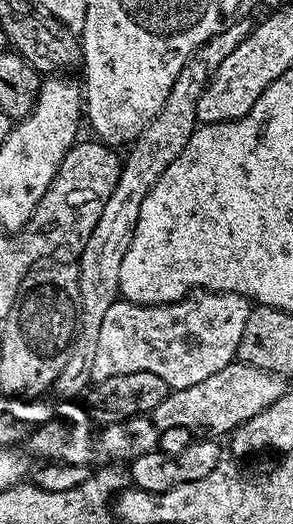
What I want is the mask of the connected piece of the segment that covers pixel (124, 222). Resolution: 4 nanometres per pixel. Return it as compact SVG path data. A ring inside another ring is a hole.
M248 19L233 20L233 25L225 24L218 35L214 35L202 47L186 59L182 71L178 71L178 79L174 79L174 87L170 87L170 95L166 95L166 103L162 103L162 111L150 119L150 123L132 142L123 158L118 175L118 183L110 199L106 199L106 207L102 207L102 215L98 215L98 223L94 223L94 231L90 231L90 239L86 239L86 247L78 258L80 278L80 327L76 331L76 342L72 345L70 359L66 359L66 367L56 379L54 393L60 397L76 399L89 388L94 363L94 347L98 347L98 331L102 327L102 318L106 311L120 297L118 271L122 271L122 258L132 242L134 227L138 223L138 211L142 211L142 203L146 195L162 179L162 171L182 155L182 147L190 143L190 135L198 128L196 120L196 100L207 87L212 73L252 32L254 25ZM81 392L81 393L80 393ZM80 393L80 394L79 394ZM78 396L78 397L76 397Z

